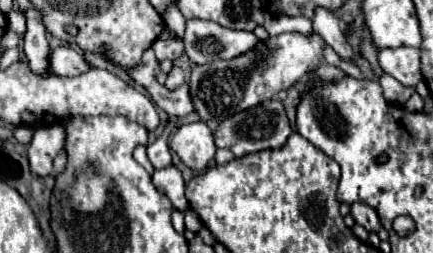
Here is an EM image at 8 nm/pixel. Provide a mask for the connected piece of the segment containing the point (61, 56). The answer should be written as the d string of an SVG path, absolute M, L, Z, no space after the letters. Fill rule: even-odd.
M67 45L53 49L49 63L51 63L51 71L55 75L67 75L67 77L75 77L75 75L87 73L87 69L91 69L91 65L85 61L85 57Z

